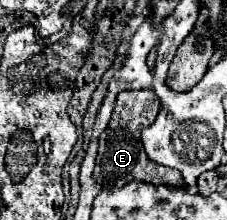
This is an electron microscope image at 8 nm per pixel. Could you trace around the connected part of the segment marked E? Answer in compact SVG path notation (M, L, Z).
M150 89L142 91L122 91L116 99L116 109L112 115L112 121L108 129L100 135L100 151L96 159L96 169L94 169L94 179L102 187L124 187L126 183L134 179L142 179L152 185L168 185L168 187L184 187L182 175L178 171L168 171L168 167L148 163L142 141L140 141L140 131L142 123L154 123L156 115L160 111L160 101Z

